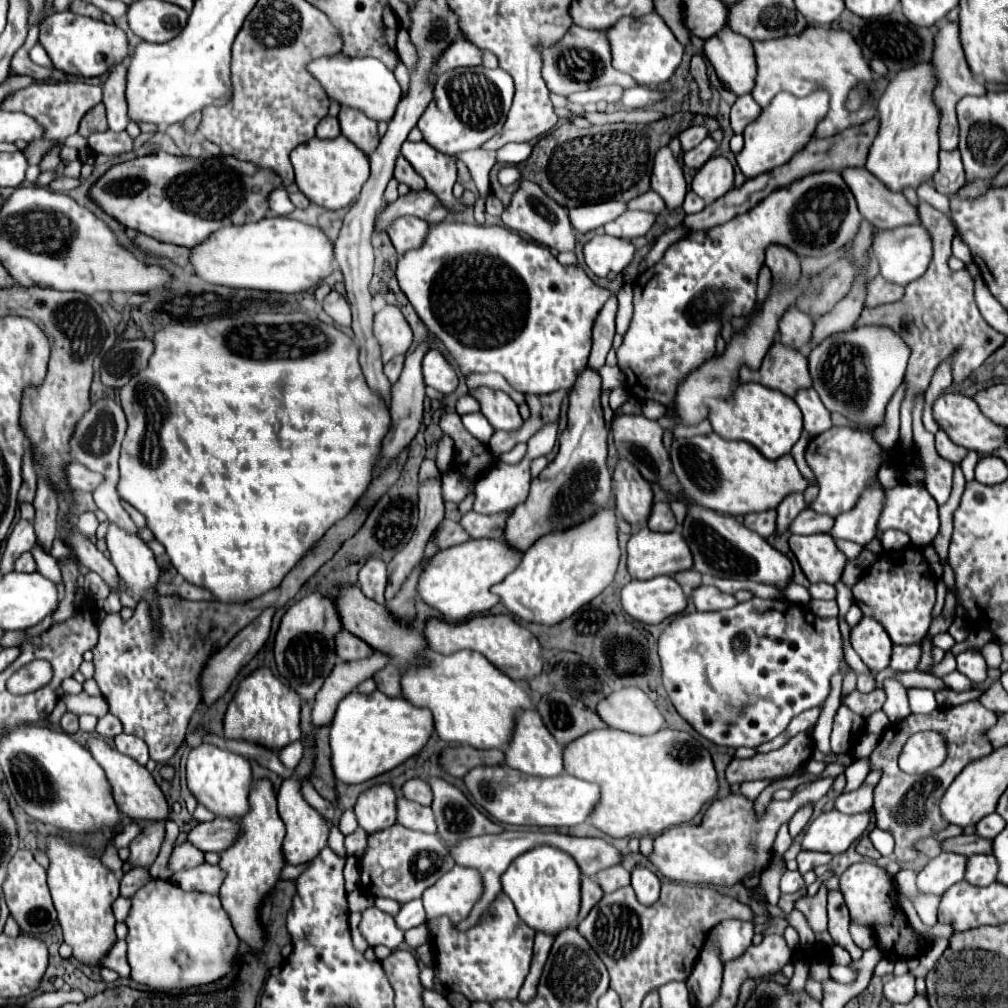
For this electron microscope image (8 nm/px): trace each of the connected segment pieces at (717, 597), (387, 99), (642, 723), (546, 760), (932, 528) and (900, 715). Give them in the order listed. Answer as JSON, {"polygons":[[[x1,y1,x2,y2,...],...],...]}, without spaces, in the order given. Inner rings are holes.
{"polygons":[[[699,585,691,591,691,601,697,607,697,611,717,611,717,609,727,609,733,607,737,601,733,595,721,593,713,585]],[[337,53,337,55,321,57,313,63,309,63,309,71,313,73,313,77,317,77,321,81,321,85,325,87,325,91,329,93,331,99,339,101,341,105,357,107,377,121,389,123,393,119,397,103,401,101,401,95,403,95,401,85,397,83,393,71,383,61,379,61,375,57,355,59,355,57]],[[637,687,613,691,605,701,599,701,597,713,609,727,635,735,653,735,665,727,657,705]],[[525,711,517,719,517,733,513,737,513,745,505,749,505,761,511,769,517,769,525,775,533,777,557,777,565,771,563,767,563,747,553,739,549,729,545,729,539,713]],[[899,483,897,487,885,491,885,501,883,501,879,521,877,521,877,531,887,531,887,529,905,531,911,537,913,545,917,545,917,547,925,547,937,537,937,533,939,533,937,503,933,501,933,497,929,497,925,487]],[[885,679,885,693,887,693,887,701,883,705,883,711,887,713,891,723,897,723,901,719,905,719,911,711,907,705,907,695,905,695,905,687,893,679]]]}

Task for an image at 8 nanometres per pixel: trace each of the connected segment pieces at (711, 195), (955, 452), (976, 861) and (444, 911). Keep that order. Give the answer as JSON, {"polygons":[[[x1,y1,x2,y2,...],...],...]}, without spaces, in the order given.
{"polygons":[[[711,157,693,177,693,191,705,201,713,203,733,189,733,165,725,157]],[[939,429,939,431,935,433,935,449,937,449,937,453,939,453,943,459,949,459,951,463,961,461,961,459,967,455,967,449,955,445,955,443,947,437,947,433,945,433,943,429]],[[969,855,967,857,967,867,965,867,967,883,985,887,993,883,995,873,997,873,997,863,993,861,993,855]],[[455,865,437,881,437,885,423,893,427,919,447,915,453,923,459,923,469,915,481,893,481,875,475,869]]]}

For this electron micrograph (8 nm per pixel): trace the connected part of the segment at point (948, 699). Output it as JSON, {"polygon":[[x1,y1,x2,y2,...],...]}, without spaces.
{"polygon":[[973,687,969,691,953,691,953,689,939,689,935,693,937,697,937,703,939,707,955,707,955,705,961,705,961,703,967,703,967,701,973,701,973,699,979,699,981,697,981,689]]}

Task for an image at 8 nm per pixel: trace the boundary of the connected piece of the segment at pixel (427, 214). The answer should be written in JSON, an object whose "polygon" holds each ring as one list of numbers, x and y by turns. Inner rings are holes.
{"polygon":[[429,189,409,191,407,195,389,203,389,207,379,217,375,229,385,231,389,221,393,221,393,217,401,217,401,215,415,215,415,217,425,219,427,223,441,223,447,219,449,213,451,213,449,207,445,207,439,201,439,197,435,193,431,193]]}

